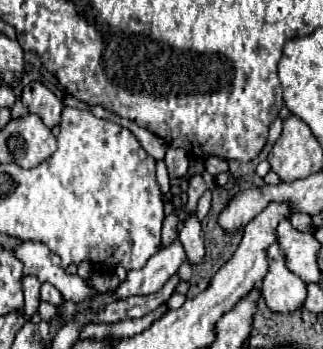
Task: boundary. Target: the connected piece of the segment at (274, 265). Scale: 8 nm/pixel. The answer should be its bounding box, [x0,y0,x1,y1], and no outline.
[262,244,306,312]

